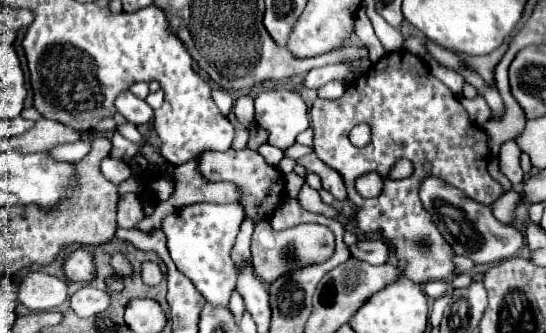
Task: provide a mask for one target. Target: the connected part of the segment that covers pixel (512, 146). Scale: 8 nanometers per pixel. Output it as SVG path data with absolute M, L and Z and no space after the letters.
M510 139L510 141L502 143L498 159L500 159L500 169L502 169L502 173L504 173L514 185L520 185L520 183L524 181L524 173L522 173L522 169L520 169L520 149L518 149L516 141Z

